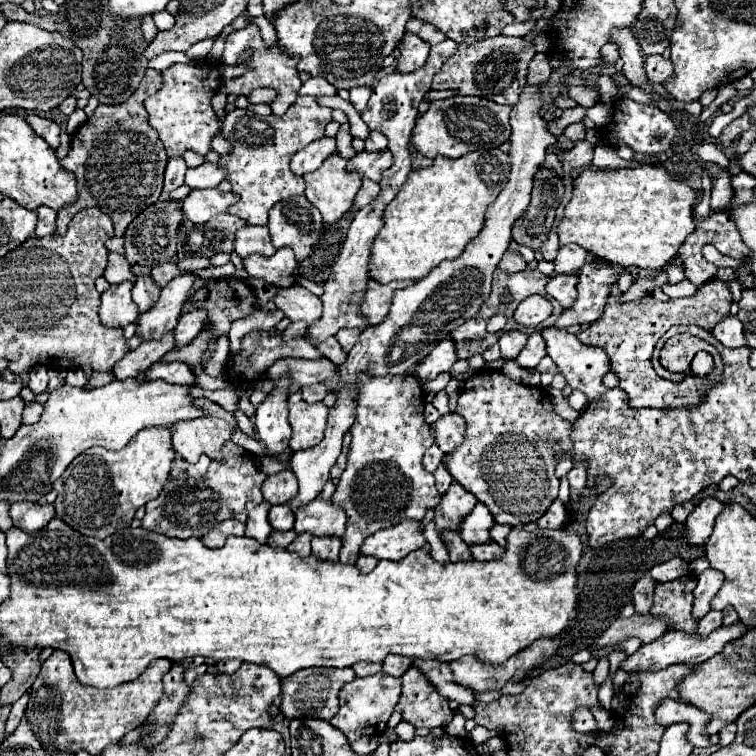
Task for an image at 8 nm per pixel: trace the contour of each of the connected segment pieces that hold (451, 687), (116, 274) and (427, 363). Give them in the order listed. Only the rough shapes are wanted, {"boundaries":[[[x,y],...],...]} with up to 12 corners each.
{"boundaries":[[[414,660],[442,696],[458,704],[476,704],[476,694],[454,682],[440,660]],[[108,252],[102,276],[110,284],[136,280],[126,258]],[[450,338],[416,366],[418,382],[428,382],[450,372],[456,362]]]}

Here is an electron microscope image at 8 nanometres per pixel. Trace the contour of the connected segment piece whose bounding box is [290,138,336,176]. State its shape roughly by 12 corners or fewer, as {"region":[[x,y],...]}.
{"region":[[334,138],[298,150],[290,160],[296,176],[314,172],[336,152]]}

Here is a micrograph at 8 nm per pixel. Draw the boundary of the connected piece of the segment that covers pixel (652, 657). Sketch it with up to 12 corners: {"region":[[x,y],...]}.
{"region":[[720,626],[700,638],[670,630],[622,662],[626,672],[702,664],[748,628]]}

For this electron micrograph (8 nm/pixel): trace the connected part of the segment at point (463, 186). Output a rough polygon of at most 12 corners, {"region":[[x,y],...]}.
{"region":[[508,154],[436,156],[384,210],[370,278],[420,280],[480,234]]}

